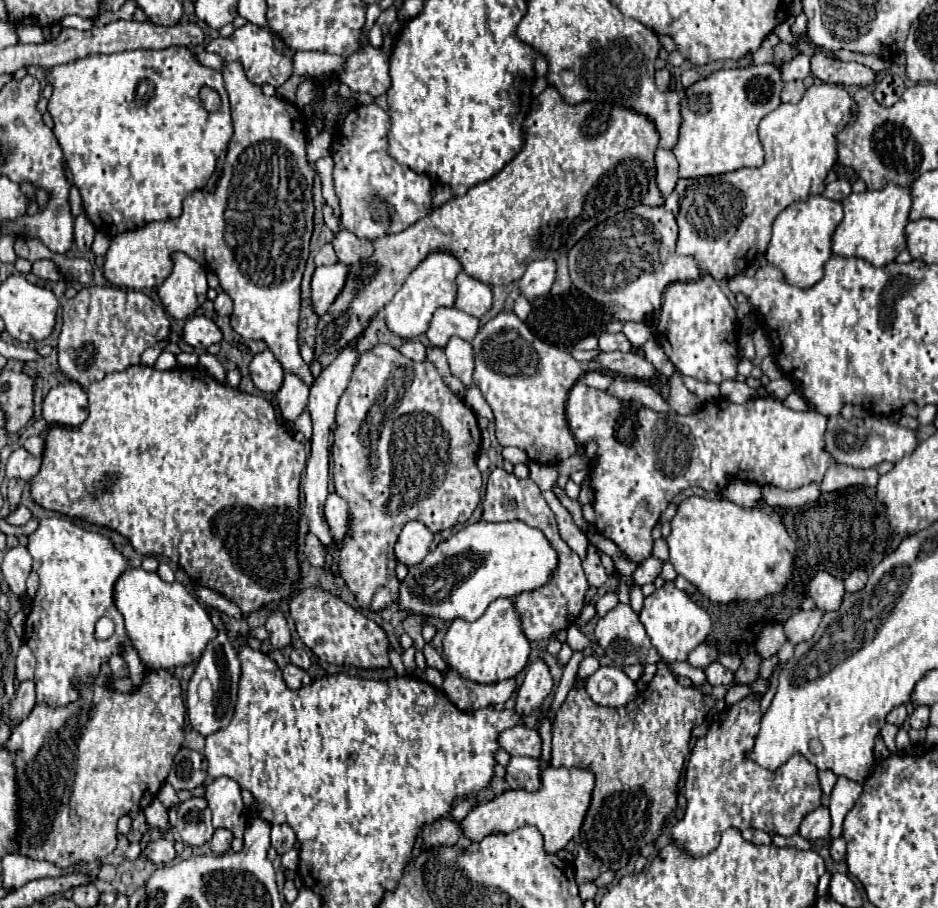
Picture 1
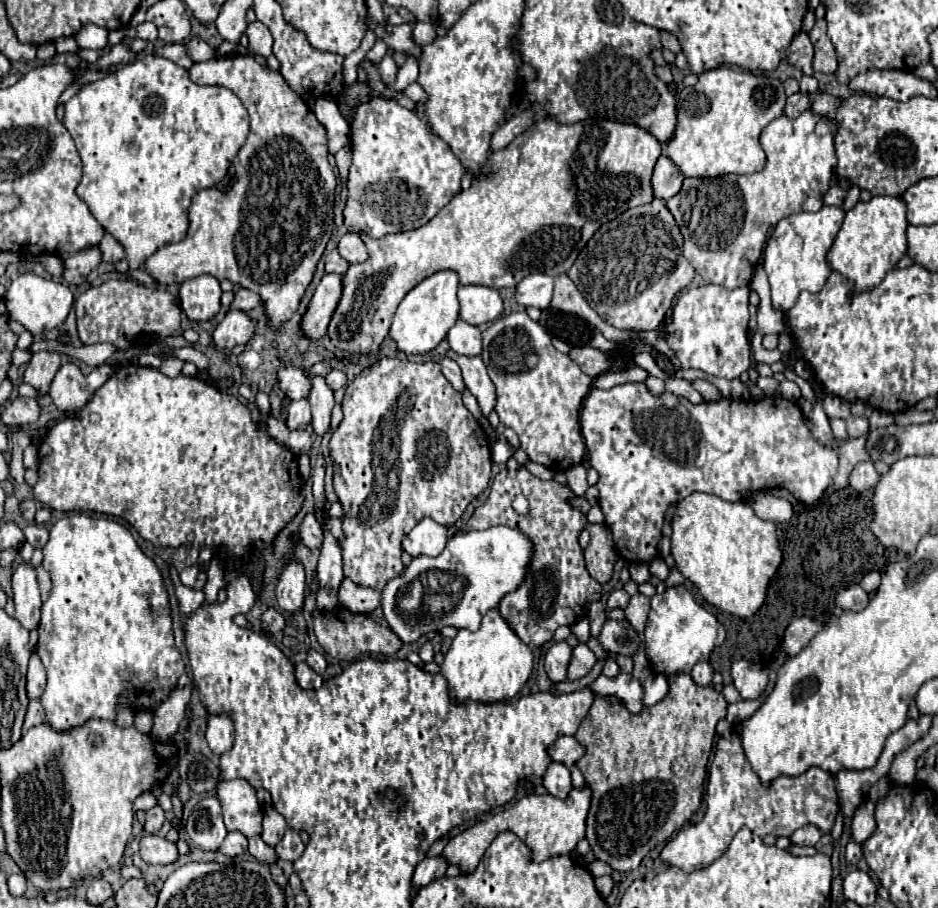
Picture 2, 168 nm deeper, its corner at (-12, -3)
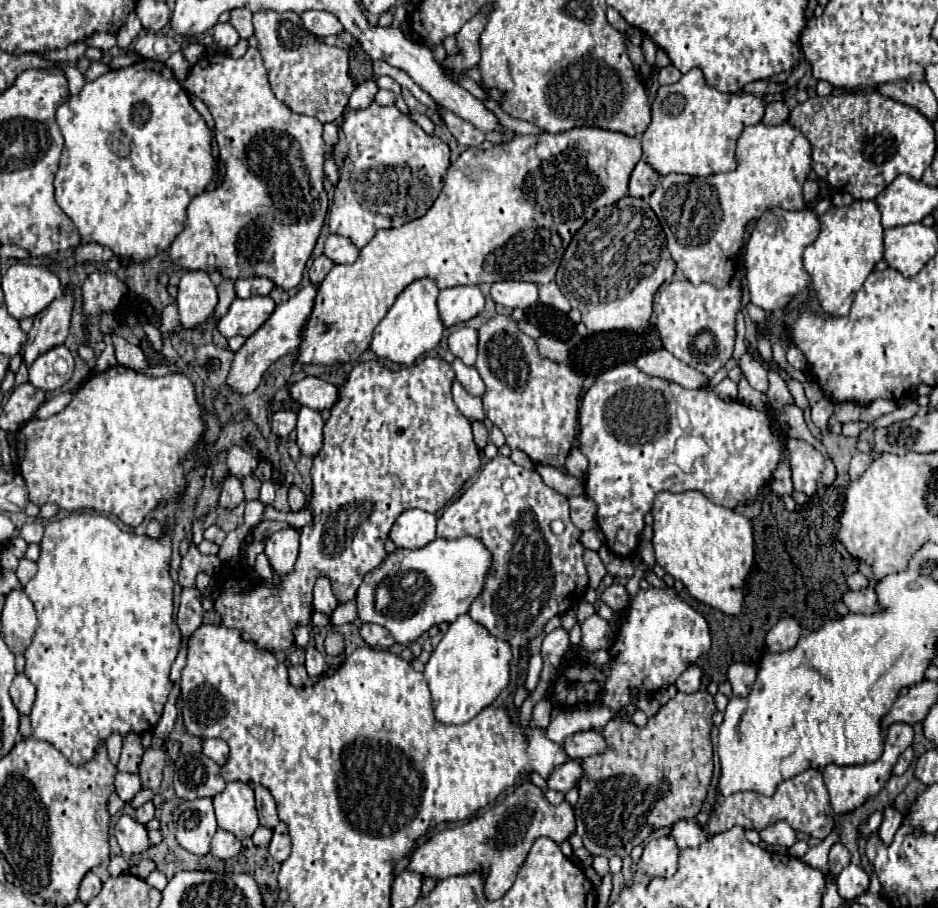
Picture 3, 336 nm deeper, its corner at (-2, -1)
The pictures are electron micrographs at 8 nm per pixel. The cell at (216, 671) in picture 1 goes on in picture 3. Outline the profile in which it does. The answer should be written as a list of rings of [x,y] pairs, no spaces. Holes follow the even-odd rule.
[[[206,739],[202,745],[204,745],[204,755],[206,757],[216,761],[220,767],[226,763],[226,759],[228,759],[228,745],[226,745],[224,739]]]

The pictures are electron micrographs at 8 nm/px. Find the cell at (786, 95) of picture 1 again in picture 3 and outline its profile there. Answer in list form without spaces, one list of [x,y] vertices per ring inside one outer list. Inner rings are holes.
[[[774,101],[770,105],[766,105],[766,113],[762,117],[762,123],[764,125],[780,125],[788,119],[788,107],[784,101]]]

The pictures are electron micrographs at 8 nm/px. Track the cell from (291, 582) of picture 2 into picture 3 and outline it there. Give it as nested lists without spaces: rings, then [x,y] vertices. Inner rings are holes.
[[[286,527],[272,533],[264,553],[268,555],[270,565],[278,575],[290,573],[298,557],[298,531],[294,527]]]

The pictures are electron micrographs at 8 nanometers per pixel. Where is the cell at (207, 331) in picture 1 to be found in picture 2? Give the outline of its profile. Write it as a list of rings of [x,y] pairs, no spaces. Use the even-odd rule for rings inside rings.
[[[228,311],[212,333],[212,343],[216,349],[230,351],[234,345],[246,345],[254,333],[254,321],[242,311]]]

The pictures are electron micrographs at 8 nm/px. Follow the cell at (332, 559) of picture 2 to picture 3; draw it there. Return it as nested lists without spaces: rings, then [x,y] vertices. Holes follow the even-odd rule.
[[[320,577],[314,585],[314,611],[320,611],[330,617],[336,607],[338,607],[338,601],[330,589],[330,581],[326,577]]]

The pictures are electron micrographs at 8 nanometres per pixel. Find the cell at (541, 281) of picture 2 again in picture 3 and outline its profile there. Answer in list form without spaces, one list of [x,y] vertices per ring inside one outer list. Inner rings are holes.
[[[500,281],[492,285],[490,297],[502,307],[526,309],[538,301],[538,285],[524,281]]]

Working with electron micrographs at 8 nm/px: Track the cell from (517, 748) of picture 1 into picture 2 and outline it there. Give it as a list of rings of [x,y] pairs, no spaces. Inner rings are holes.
[[[560,737],[552,743],[552,749],[548,749],[548,755],[552,761],[564,763],[564,765],[574,765],[582,757],[584,749],[574,737]]]

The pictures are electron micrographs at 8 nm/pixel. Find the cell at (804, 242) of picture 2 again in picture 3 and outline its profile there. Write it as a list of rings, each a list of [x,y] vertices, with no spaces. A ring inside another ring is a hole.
[[[770,209],[758,221],[744,247],[744,267],[750,301],[764,311],[784,309],[792,297],[810,285],[810,275],[802,265],[804,249],[814,243],[820,231],[820,221],[814,211],[784,211]]]

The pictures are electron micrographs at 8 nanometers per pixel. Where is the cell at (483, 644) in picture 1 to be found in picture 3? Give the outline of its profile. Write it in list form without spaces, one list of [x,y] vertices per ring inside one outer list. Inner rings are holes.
[[[460,615],[454,623],[450,623],[448,633],[442,637],[424,669],[424,679],[432,693],[436,721],[444,725],[468,723],[484,707],[492,705],[492,701],[508,685],[510,659],[510,645],[506,641],[494,639],[468,615]]]

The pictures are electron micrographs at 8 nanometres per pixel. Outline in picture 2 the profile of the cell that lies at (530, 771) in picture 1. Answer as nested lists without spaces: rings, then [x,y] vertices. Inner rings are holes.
[[[552,763],[548,765],[546,773],[544,773],[544,787],[550,795],[564,799],[568,795],[568,791],[572,789],[572,781],[570,781],[570,771],[566,765],[562,763]]]

